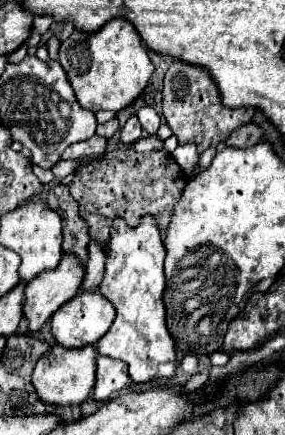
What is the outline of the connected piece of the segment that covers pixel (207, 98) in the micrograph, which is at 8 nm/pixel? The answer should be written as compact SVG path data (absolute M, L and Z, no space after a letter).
M175 60L167 74L163 84L163 116L167 124L171 126L173 134L177 136L179 144L197 144L197 152L201 154L209 146L219 146L233 130L245 126L251 122L255 110L241 108L241 110L229 110L219 100L219 90L215 82L209 78L209 72L185 62Z

